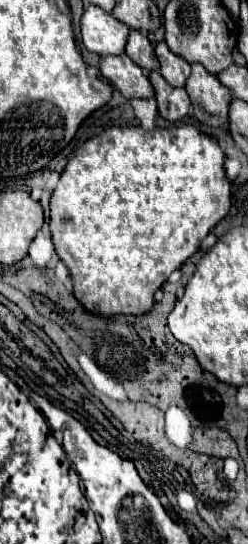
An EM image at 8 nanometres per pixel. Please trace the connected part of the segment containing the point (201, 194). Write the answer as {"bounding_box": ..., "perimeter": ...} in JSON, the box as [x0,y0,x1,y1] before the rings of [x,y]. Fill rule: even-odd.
{"bounding_box":[50,125,230,317],"perimeter":[[[114,125],[114,127],[106,127],[100,135],[88,139],[80,149],[76,149],[68,165],[64,167],[62,177],[50,199],[50,231],[52,231],[52,241],[56,245],[58,257],[70,269],[70,277],[74,283],[74,295],[88,311],[108,317],[108,315],[118,315],[118,313],[140,315],[152,307],[154,291],[168,279],[172,271],[180,269],[180,265],[200,247],[202,239],[230,209],[230,179],[226,177],[226,171],[224,171],[224,159],[226,155],[220,149],[218,139],[212,139],[206,133],[200,133],[194,125],[152,129],[152,131],[144,131],[142,127],[132,127],[132,125],[124,125],[124,127]]]}

